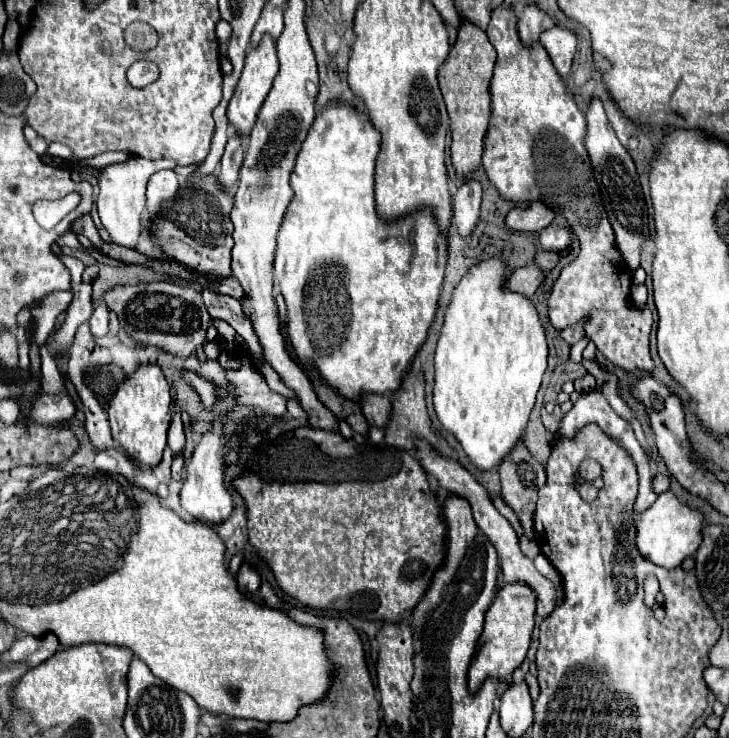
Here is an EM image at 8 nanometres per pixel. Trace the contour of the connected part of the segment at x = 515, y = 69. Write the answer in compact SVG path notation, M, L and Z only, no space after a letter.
M498 6L492 12L486 32L498 52L490 82L492 114L482 154L486 174L506 200L540 200L558 208L582 246L578 258L568 264L554 282L548 300L550 322L554 328L562 330L588 316L586 336L590 336L612 364L626 372L650 372L654 368L650 358L652 312L649 308L634 308L628 302L632 272L616 248L614 232L606 218L584 148L586 118L578 110L544 46L540 42L532 46L522 44L512 6Z

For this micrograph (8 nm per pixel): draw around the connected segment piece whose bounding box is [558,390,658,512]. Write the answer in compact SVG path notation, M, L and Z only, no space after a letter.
M590 390L590 392L582 394L582 396L578 398L578 402L574 404L574 408L572 408L568 414L564 414L564 418L562 418L562 422L560 422L558 436L574 436L576 430L580 430L582 426L586 426L586 424L590 424L590 422L596 422L608 436L614 436L616 440L620 440L620 442L624 444L624 448L628 450L628 454L632 454L632 460L636 462L636 468L638 468L638 474L640 474L640 490L638 490L638 500L636 500L634 510L636 510L636 512L646 510L646 508L658 498L658 494L652 490L652 478L654 478L654 474L652 474L652 468L650 468L648 454L646 454L646 450L638 444L630 422L612 410L612 406L608 404L606 396L604 396L600 390Z

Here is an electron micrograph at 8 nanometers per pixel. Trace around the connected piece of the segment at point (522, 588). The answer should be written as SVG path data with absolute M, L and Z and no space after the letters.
M524 582L504 584L486 612L484 630L470 664L468 682L472 692L476 692L486 678L508 678L512 670L522 664L532 642L534 626L536 626L536 592Z

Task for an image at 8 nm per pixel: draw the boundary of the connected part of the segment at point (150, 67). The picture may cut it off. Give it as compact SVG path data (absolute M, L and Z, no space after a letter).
M138 60L128 68L128 82L134 88L144 88L146 84L152 84L156 76L158 76L158 68L150 60Z

